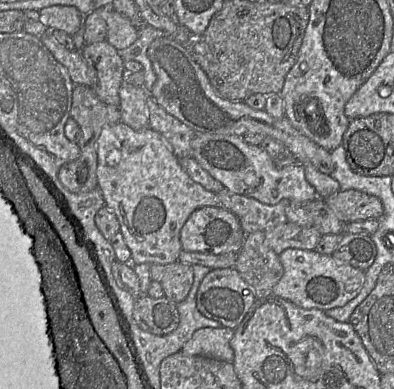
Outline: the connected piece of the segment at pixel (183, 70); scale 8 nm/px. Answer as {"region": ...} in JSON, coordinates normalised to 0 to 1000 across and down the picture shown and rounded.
{"region":[[[419,90],[396,98],[378,116],[373,139],[396,190],[396,208],[378,239],[381,249],[497,342],[599,350],[662,344],[670,352],[688,352],[718,368],[756,419],[789,422],[822,447],[843,447],[848,422],[838,391],[764,344],[723,301],[695,303],[670,280],[647,283],[622,262],[584,260],[556,247],[523,188],[492,152],[477,116]]]}

